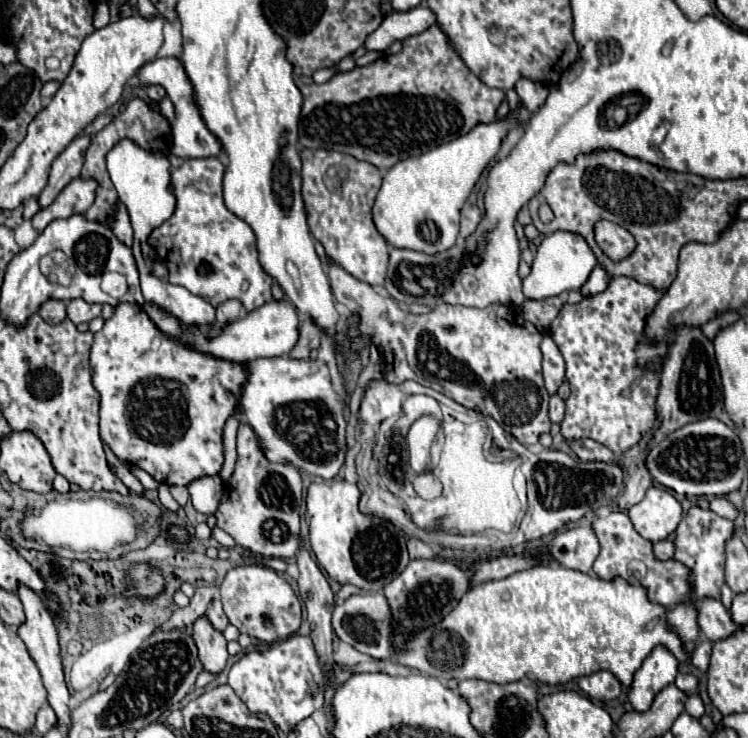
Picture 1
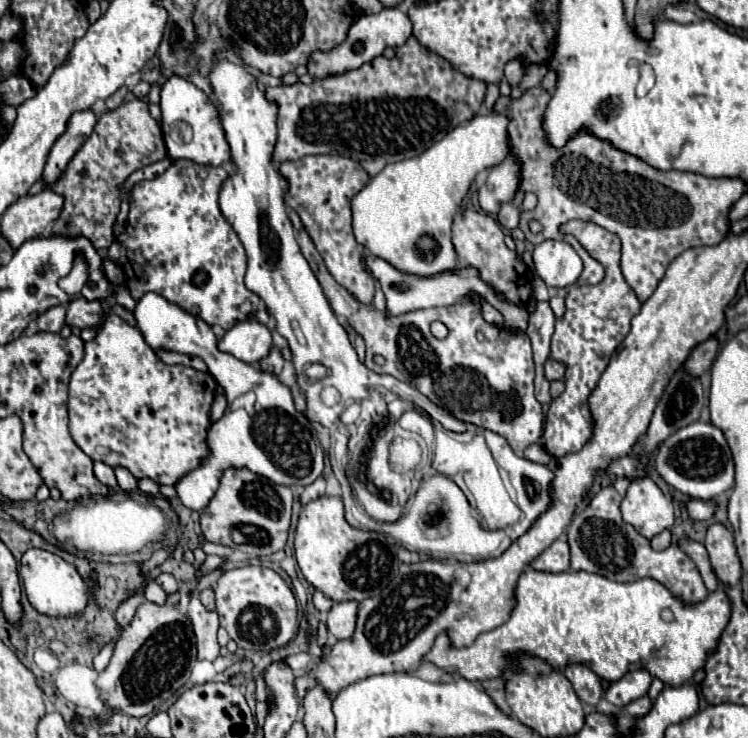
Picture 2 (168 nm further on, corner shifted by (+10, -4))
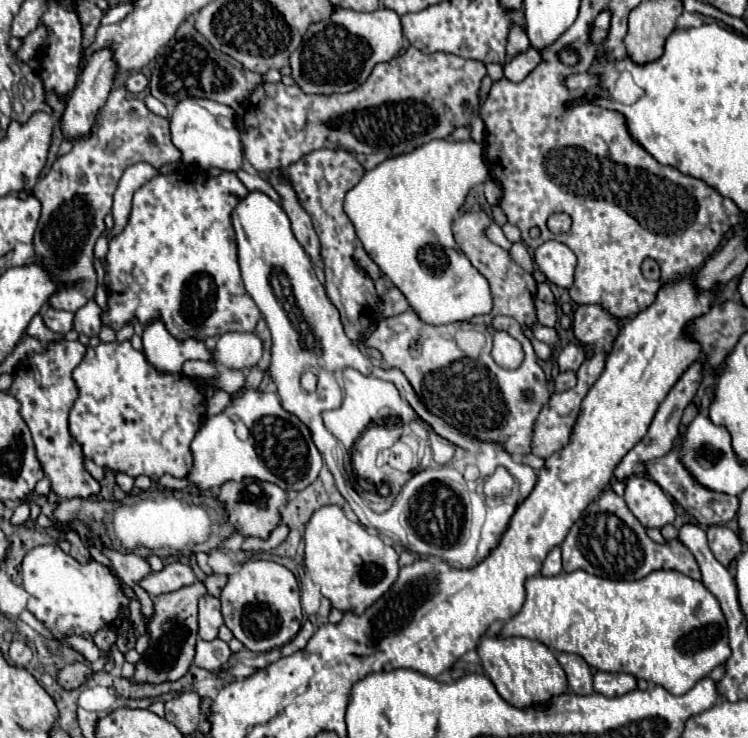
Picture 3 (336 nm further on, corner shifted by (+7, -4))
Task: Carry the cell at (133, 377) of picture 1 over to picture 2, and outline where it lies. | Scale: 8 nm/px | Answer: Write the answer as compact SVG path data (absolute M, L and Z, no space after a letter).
M109 313L97 337L85 343L85 357L75 367L69 383L69 429L73 441L93 461L111 467L127 467L137 479L153 479L159 485L175 485L189 471L205 461L207 427L211 403L217 383L211 373L201 373L185 365L165 365L155 351L145 343L137 327L129 325L119 315Z

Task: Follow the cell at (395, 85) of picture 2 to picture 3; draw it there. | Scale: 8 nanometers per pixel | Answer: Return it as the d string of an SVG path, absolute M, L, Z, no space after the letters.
M408 47L404 55L376 65L368 77L368 83L362 83L348 95L304 95L304 91L296 85L286 87L282 83L262 83L252 91L240 121L244 157L258 173L268 173L296 163L310 151L324 149L326 141L330 147L352 153L364 169L372 169L392 155L404 155L432 139L446 139L456 127L462 125L470 129L472 141L480 143L484 139L484 127L478 117L478 89L484 75L486 67L480 61L462 59L452 53L424 55L416 47Z

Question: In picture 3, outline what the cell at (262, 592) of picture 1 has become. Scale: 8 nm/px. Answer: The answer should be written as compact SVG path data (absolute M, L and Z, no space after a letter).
M248 561L238 573L232 573L220 595L226 627L242 645L254 653L266 653L292 641L300 629L300 589L298 581L284 565L274 561Z

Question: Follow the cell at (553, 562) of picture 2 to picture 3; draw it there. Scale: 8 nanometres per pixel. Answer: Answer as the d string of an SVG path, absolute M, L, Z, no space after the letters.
M554 547L550 553L548 553L548 557L546 557L546 561L544 561L544 565L542 565L542 571L540 571L544 577L554 577L554 575L558 575L558 573L562 573L562 559L560 559L560 547Z

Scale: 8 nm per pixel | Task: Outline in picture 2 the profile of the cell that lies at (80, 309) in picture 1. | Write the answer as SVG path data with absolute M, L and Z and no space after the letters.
M73 299L67 307L67 325L69 327L95 327L99 323L101 303L99 301L85 301L85 299Z

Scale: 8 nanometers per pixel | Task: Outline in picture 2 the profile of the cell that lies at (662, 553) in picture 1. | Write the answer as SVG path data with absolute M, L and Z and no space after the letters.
M665 529L663 533L659 533L659 535L655 535L653 539L651 539L651 547L655 549L655 551L663 551L663 549L667 549L671 545L671 533L669 533L669 529Z

